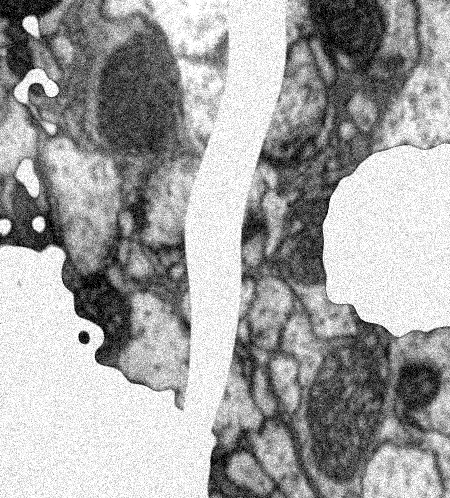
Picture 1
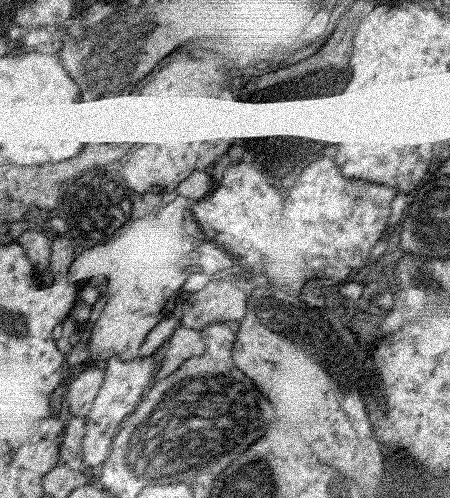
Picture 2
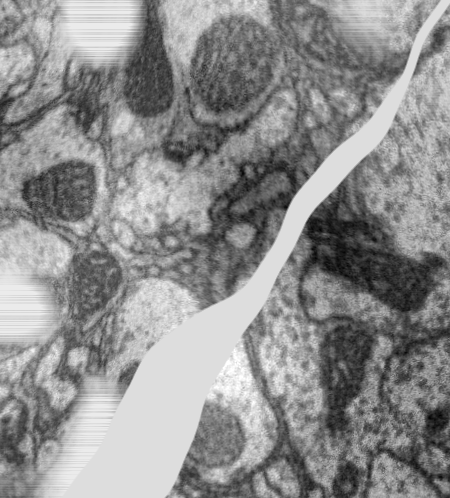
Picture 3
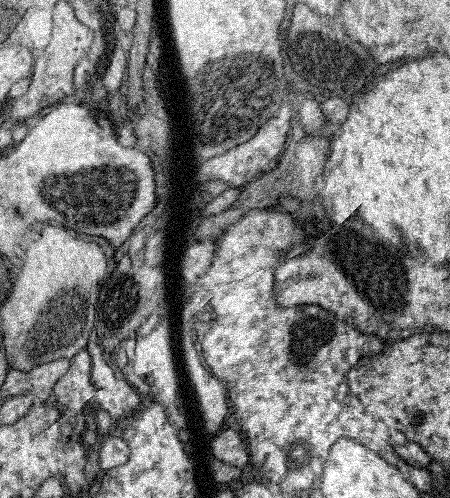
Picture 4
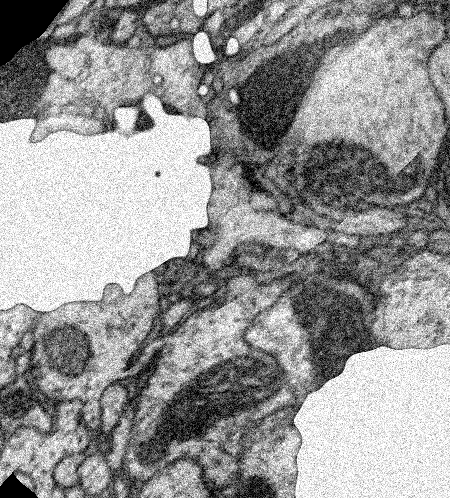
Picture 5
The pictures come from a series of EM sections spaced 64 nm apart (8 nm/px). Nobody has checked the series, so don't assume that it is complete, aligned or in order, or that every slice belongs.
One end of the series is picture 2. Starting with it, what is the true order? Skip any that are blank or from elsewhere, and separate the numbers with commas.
2, 1, 5, 3, 4

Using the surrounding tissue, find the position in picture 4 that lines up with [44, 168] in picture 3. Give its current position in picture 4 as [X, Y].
[70, 175]

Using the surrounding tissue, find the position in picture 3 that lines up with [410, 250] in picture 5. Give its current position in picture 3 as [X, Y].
[326, 131]

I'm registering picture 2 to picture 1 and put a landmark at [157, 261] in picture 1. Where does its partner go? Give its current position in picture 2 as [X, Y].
[184, 225]

